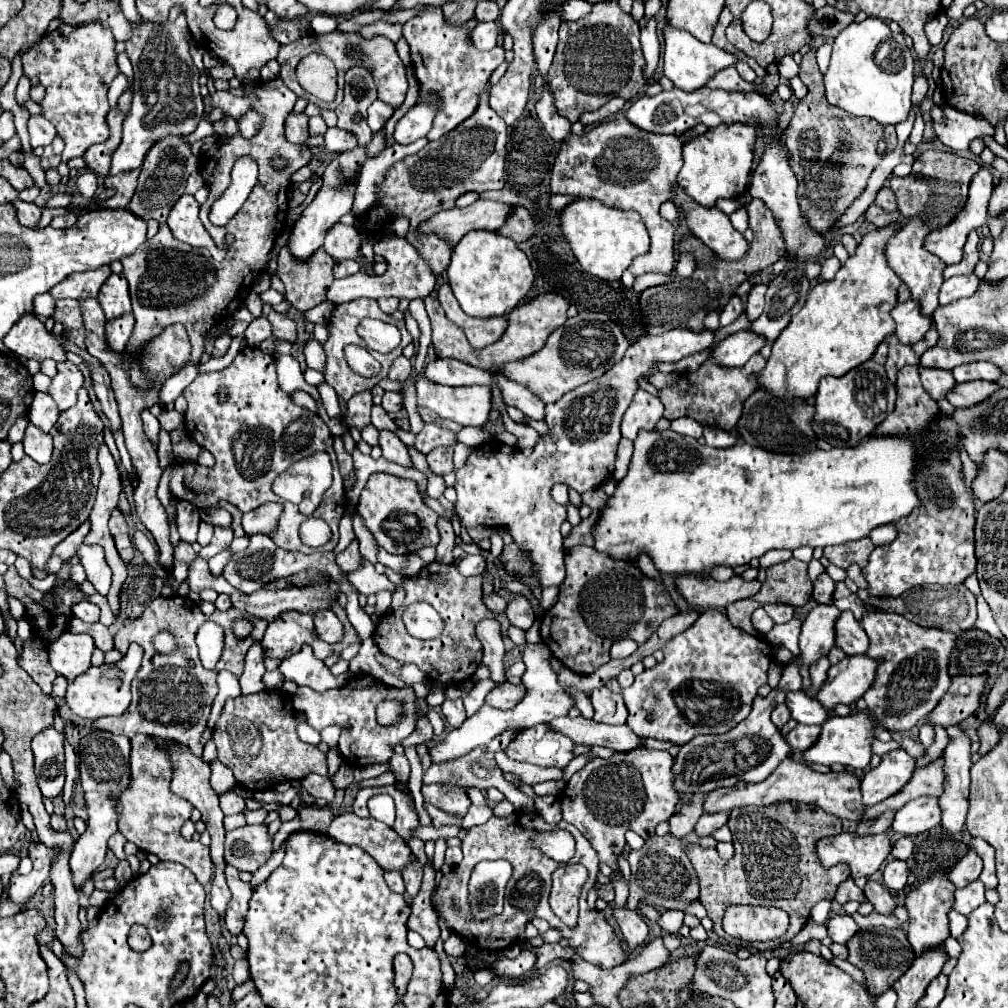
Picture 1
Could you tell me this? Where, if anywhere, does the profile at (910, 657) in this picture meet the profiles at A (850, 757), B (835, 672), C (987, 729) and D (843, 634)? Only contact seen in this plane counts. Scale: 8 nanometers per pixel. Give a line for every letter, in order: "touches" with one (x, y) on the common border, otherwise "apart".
A: touches (874, 718)
B: touches (875, 673)
C: apart
D: touches (864, 630)

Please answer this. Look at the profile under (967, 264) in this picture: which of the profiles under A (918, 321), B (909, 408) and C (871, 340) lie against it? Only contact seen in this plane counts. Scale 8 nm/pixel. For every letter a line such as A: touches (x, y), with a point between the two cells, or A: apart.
A: apart
B: apart
C: apart

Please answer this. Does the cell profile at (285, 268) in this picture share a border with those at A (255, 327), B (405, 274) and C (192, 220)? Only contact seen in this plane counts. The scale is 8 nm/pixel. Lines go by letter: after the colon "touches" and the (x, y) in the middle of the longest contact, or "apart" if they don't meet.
A: apart
B: touches (328, 288)
C: apart

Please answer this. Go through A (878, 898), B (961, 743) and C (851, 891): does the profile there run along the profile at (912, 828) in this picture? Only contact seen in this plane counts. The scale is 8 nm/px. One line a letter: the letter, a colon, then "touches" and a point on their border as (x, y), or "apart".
A: apart
B: touches (941, 811)
C: apart

